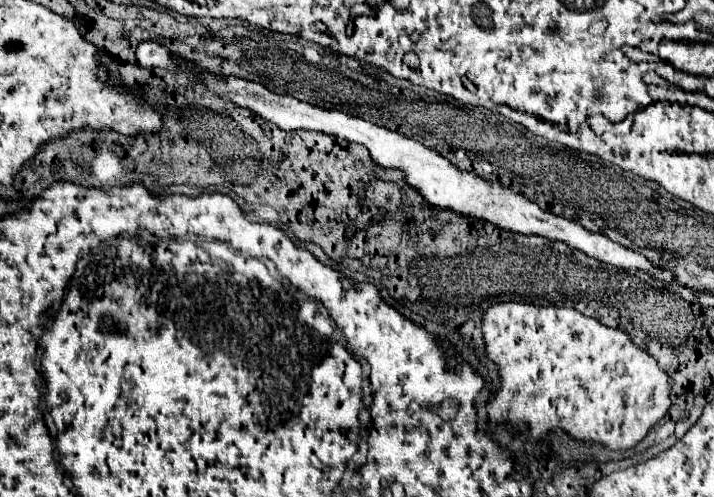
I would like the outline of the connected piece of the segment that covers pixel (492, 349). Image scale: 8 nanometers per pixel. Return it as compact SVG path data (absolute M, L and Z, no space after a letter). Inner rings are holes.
M515 302L493 304L483 316L483 334L487 356L499 366L503 380L487 406L491 422L525 422L539 436L551 430L565 430L573 438L601 442L611 450L623 450L641 442L649 428L655 426L671 406L669 378L657 366L655 358L639 350L625 332L607 328L573 308L537 308Z

